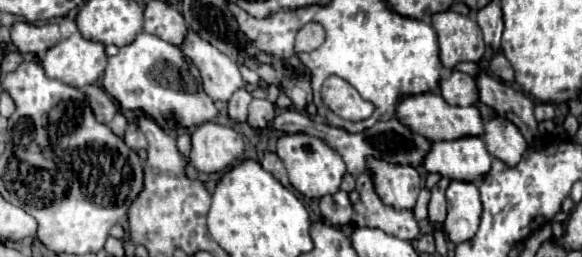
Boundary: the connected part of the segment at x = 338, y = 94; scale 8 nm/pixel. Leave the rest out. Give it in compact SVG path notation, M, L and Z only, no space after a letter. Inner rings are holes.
M330 76L322 84L320 94L322 94L324 106L328 106L336 116L344 120L352 120L352 122L366 120L374 112L374 104L362 100L360 94L342 78Z

